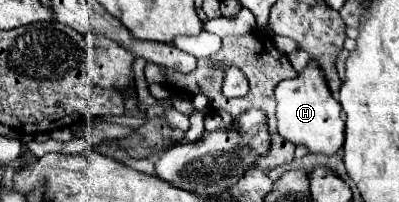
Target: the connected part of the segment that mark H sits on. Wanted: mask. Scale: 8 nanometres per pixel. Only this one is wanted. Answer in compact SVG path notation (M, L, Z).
M316 59L310 63L290 81L282 81L276 87L276 117L278 117L278 131L284 139L292 143L304 143L310 153L326 153L332 155L342 149L344 143L344 115L340 103L332 97L328 83L324 79L322 67Z

